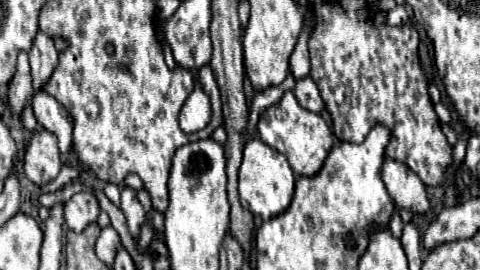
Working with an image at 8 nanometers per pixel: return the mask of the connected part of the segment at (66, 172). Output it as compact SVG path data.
M63 164L57 178L46 185L40 186L39 189L43 194L57 191L63 187L64 184L67 184L77 178L80 173L80 171L76 171L76 168L68 164Z

